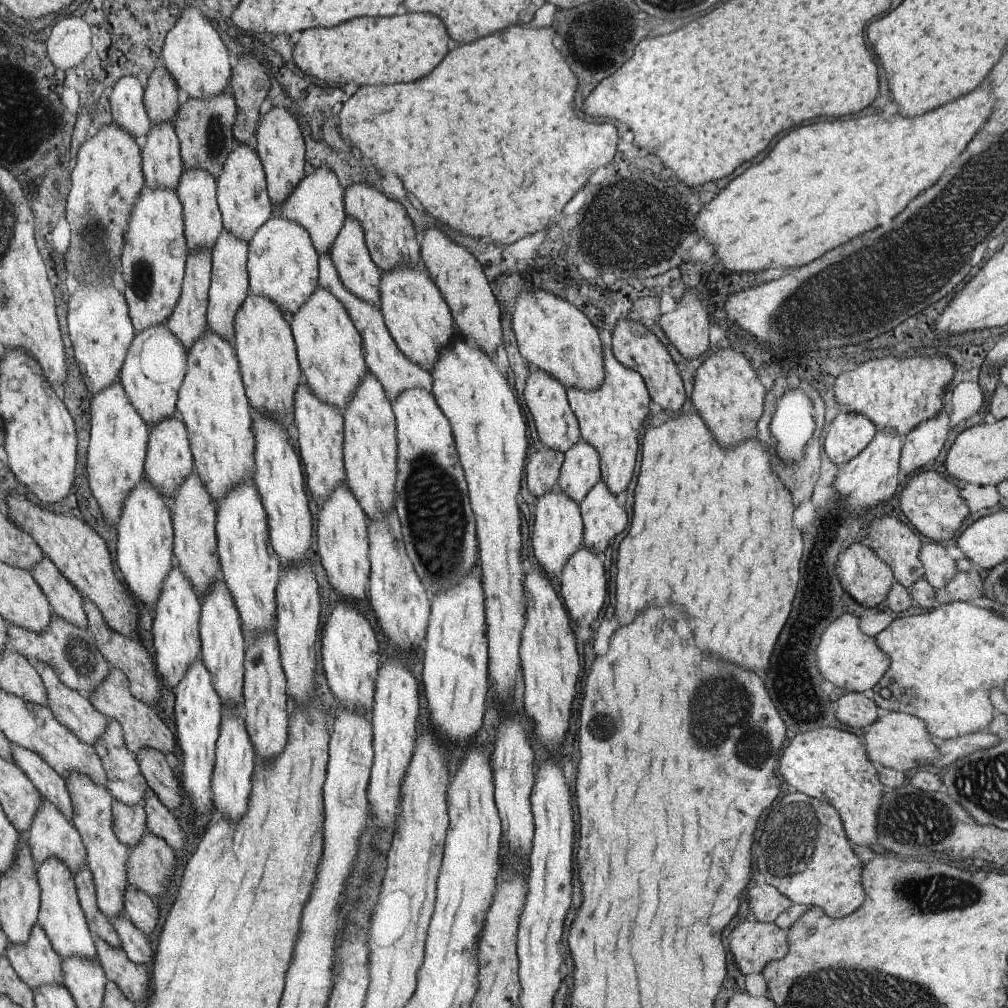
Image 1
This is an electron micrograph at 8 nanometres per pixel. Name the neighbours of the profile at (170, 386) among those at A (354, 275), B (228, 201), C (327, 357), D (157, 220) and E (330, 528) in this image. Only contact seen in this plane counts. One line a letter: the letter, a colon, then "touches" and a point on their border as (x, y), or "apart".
A: apart
B: apart
C: apart
D: touches (150, 325)
E: apart

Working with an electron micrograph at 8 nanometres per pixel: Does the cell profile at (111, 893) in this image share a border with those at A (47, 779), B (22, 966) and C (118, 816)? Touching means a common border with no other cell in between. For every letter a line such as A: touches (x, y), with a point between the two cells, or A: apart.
A: touches (68, 797)
B: apart
C: touches (113, 828)

